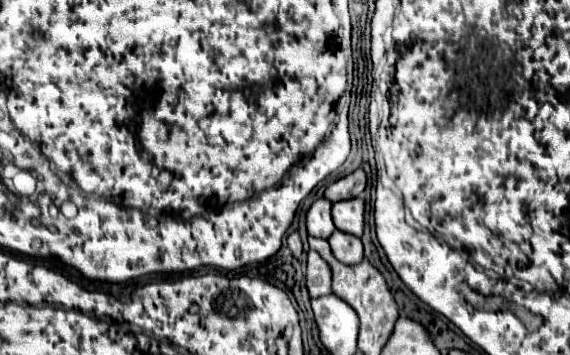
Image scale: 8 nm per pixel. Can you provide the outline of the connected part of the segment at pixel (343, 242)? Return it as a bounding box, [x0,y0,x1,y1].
[329,231,363,265]

